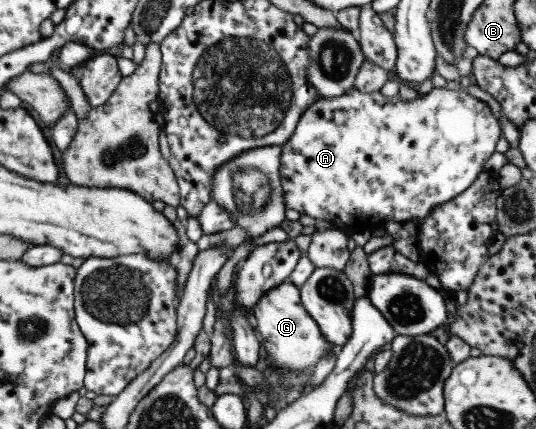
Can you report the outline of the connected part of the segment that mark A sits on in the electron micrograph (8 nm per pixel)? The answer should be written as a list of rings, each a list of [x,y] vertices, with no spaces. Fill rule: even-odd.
[[[433,88],[426,95],[416,96],[410,101],[403,101],[400,95],[394,97],[384,96],[381,91],[374,93],[361,93],[358,89],[350,89],[342,96],[333,99],[319,99],[305,113],[297,124],[293,135],[287,143],[281,147],[280,173],[282,175],[282,189],[284,191],[284,201],[286,210],[293,209],[301,215],[308,215],[319,223],[328,225],[334,230],[340,230],[349,236],[362,231],[384,229],[386,223],[400,223],[411,220],[424,221],[438,205],[454,199],[454,197],[464,193],[476,181],[476,178],[484,169],[484,165],[491,155],[496,152],[496,145],[503,137],[499,121],[494,117],[490,107],[486,103],[479,101],[475,96],[466,91],[451,91],[451,89]]]

